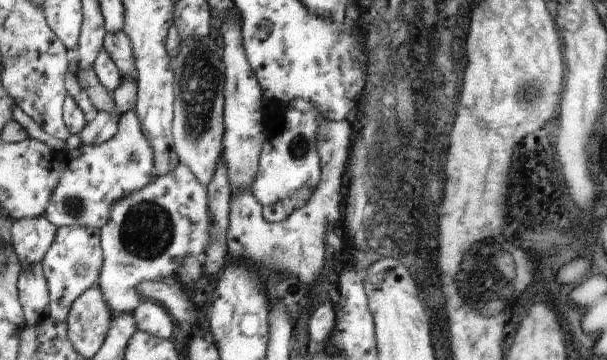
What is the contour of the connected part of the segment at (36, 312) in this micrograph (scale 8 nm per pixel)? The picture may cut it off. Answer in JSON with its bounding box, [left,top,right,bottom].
[17,263,49,326]

